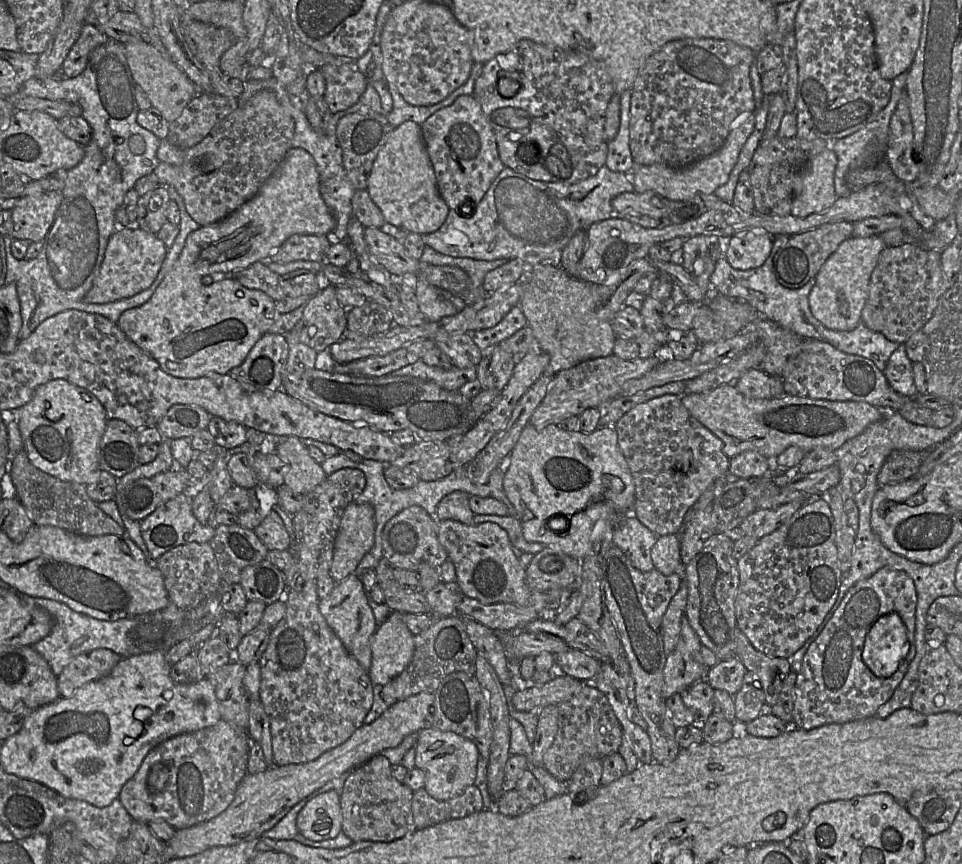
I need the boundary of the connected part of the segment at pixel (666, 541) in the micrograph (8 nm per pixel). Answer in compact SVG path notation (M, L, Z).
M678 534L658 536L651 549L651 560L656 570L663 575L678 572L681 564Z

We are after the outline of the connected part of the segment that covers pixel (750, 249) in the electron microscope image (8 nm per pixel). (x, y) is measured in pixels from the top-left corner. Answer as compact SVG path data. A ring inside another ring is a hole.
M762 228L740 231L725 242L725 257L736 269L759 267L769 256L774 237Z

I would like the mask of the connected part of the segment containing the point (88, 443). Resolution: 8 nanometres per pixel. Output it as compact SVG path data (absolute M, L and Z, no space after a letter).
M54 379L40 385L32 399L16 411L16 422L29 461L39 470L61 481L83 485L94 482L101 470L98 449L107 421L106 411L97 397L65 379Z

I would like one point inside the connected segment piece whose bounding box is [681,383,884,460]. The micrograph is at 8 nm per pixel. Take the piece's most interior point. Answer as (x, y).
(768, 426)

